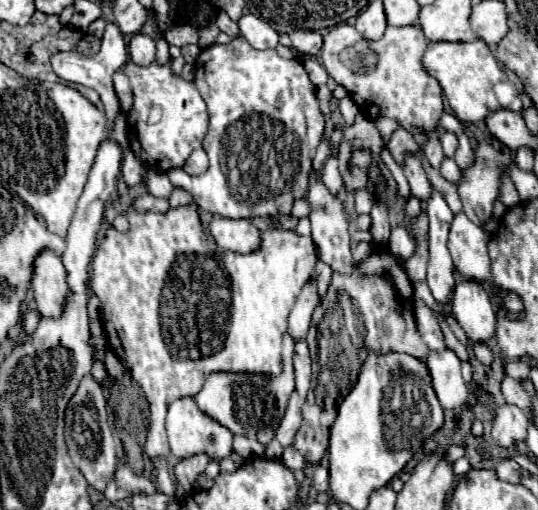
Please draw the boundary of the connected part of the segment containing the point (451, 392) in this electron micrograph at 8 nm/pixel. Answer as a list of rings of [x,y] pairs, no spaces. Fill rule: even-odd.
[[[452,350],[430,352],[426,356],[426,366],[432,378],[432,388],[444,410],[452,410],[464,404],[468,390],[460,374],[460,360]]]

